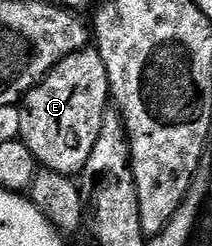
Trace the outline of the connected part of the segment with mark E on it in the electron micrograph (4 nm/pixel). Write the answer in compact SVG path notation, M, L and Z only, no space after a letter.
M98 49L78 50L60 60L58 64L44 76L33 89L21 100L21 132L19 138L33 152L36 163L40 167L56 170L58 174L75 176L82 171L85 160L89 160L89 152L93 152L93 144L97 144L97 132L101 132L101 120L109 108L111 85L105 68L105 60L101 60Z

